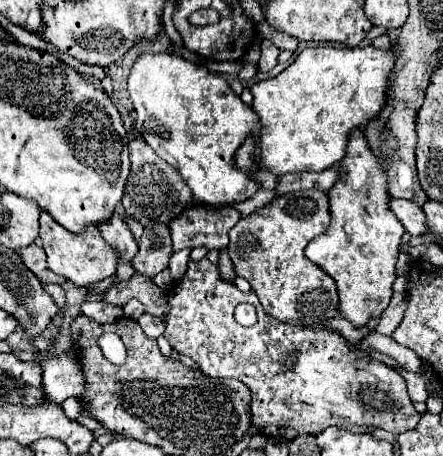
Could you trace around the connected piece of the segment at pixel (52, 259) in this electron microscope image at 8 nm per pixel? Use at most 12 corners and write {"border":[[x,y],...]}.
{"border":[[48,212],[40,238],[48,268],[86,288],[116,272],[100,230],[72,234]]}

